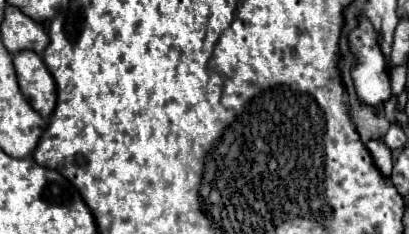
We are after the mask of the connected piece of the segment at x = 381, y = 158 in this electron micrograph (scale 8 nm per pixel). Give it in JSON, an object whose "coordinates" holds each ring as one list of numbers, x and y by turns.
{"coordinates":[[371,140,365,144,365,148,369,148,369,154,373,156,373,164,377,164,377,170,385,176,385,180,391,178,391,150,383,144,383,140]]}

